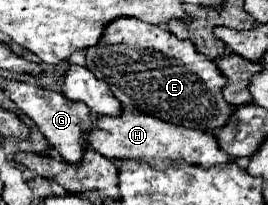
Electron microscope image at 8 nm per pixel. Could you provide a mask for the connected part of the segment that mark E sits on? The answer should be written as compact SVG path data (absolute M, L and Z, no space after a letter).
M118 17L112 19L98 41L98 45L86 47L86 67L102 81L108 83L114 97L124 105L124 109L136 111L136 113L148 113L162 121L178 123L184 127L200 129L206 133L214 133L218 127L222 127L232 111L232 105L222 99L222 85L224 77L218 73L218 67L214 61L210 61L206 55L198 53L194 45L186 39L178 39L170 31L162 29L160 25L144 23L136 17Z

